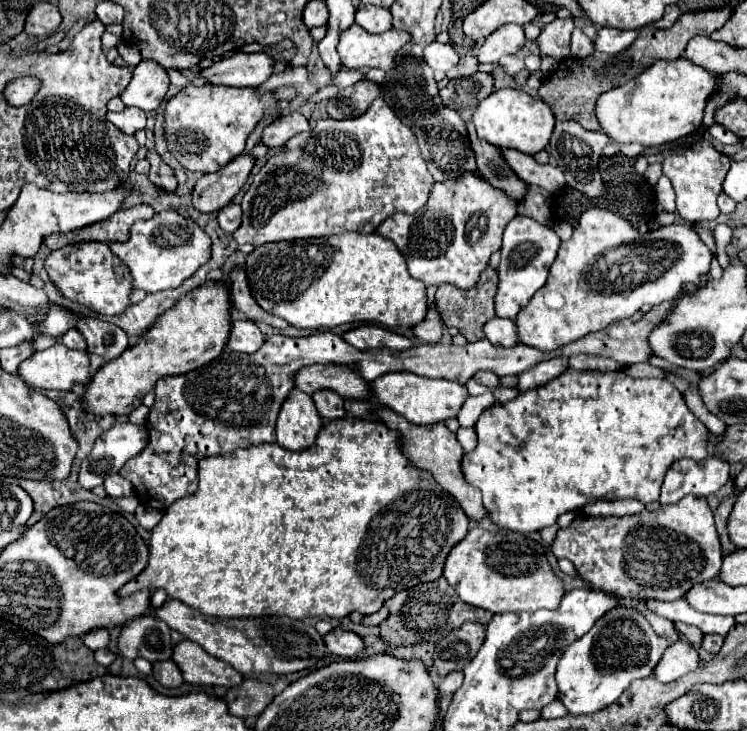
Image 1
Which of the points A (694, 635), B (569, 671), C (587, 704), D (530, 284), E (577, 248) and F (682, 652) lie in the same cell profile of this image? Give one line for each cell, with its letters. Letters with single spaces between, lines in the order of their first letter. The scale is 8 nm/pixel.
A
B C
D
E
F

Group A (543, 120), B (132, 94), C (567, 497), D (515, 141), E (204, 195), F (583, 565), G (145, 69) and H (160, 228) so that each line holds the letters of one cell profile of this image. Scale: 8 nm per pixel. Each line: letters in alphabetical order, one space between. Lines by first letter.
A D
B G
C
E
F
H

